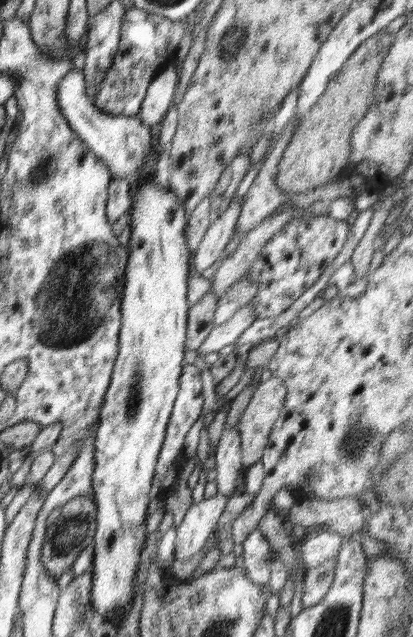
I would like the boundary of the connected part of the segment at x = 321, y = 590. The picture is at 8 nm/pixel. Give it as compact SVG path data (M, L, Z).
M331 558L320 566L307 570L303 580L302 604L304 608L321 602L334 579L337 558Z

